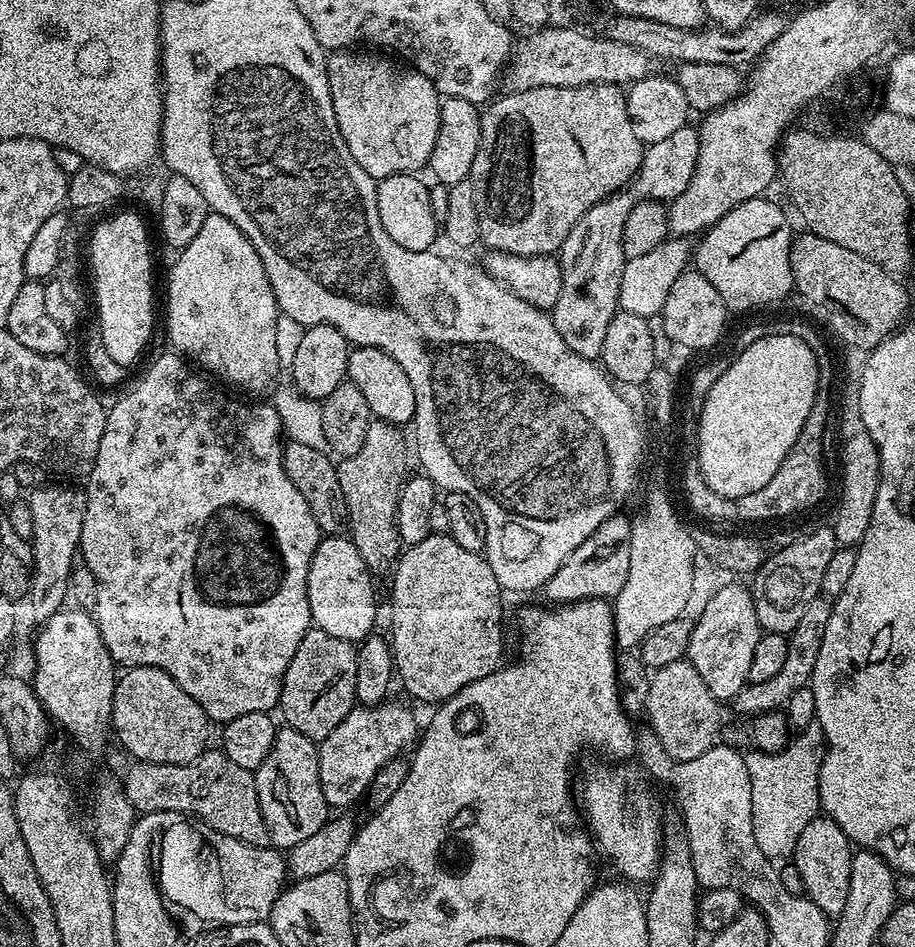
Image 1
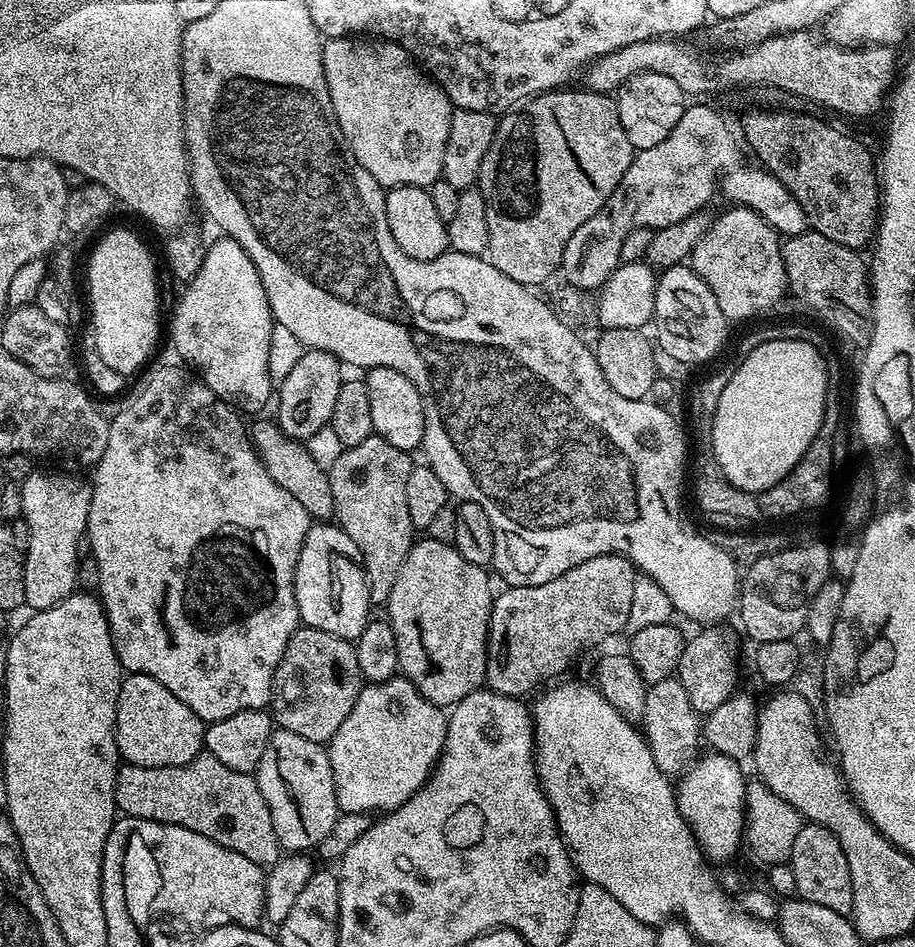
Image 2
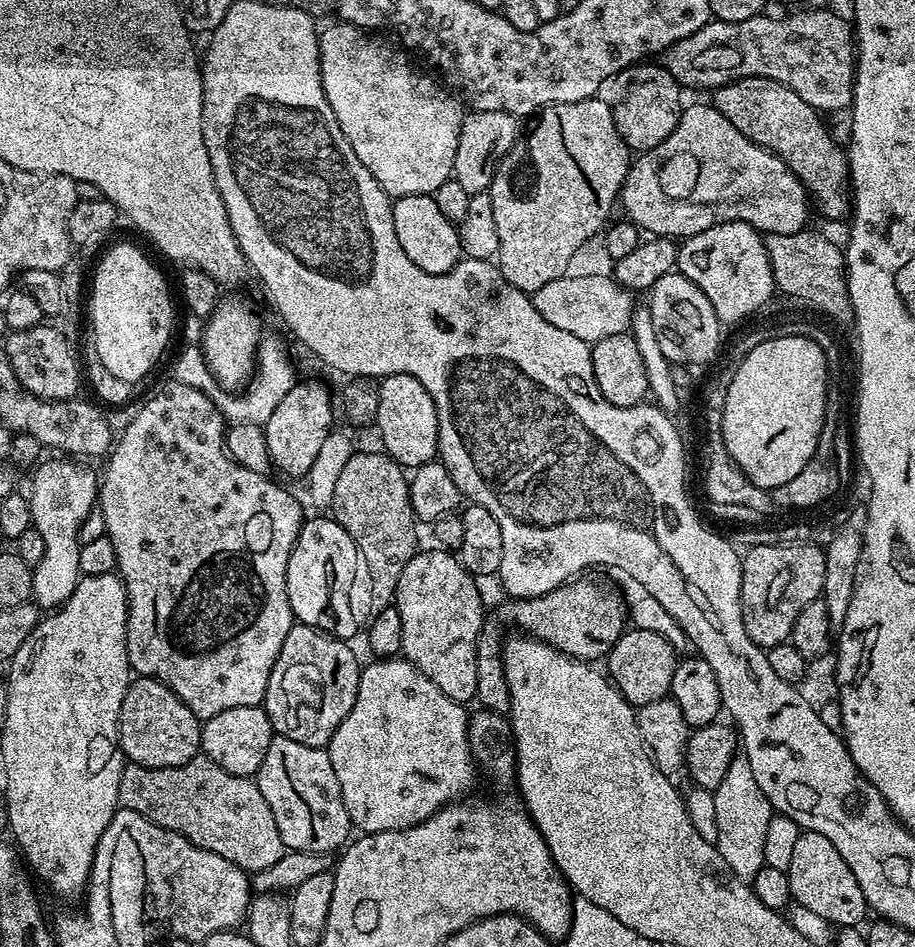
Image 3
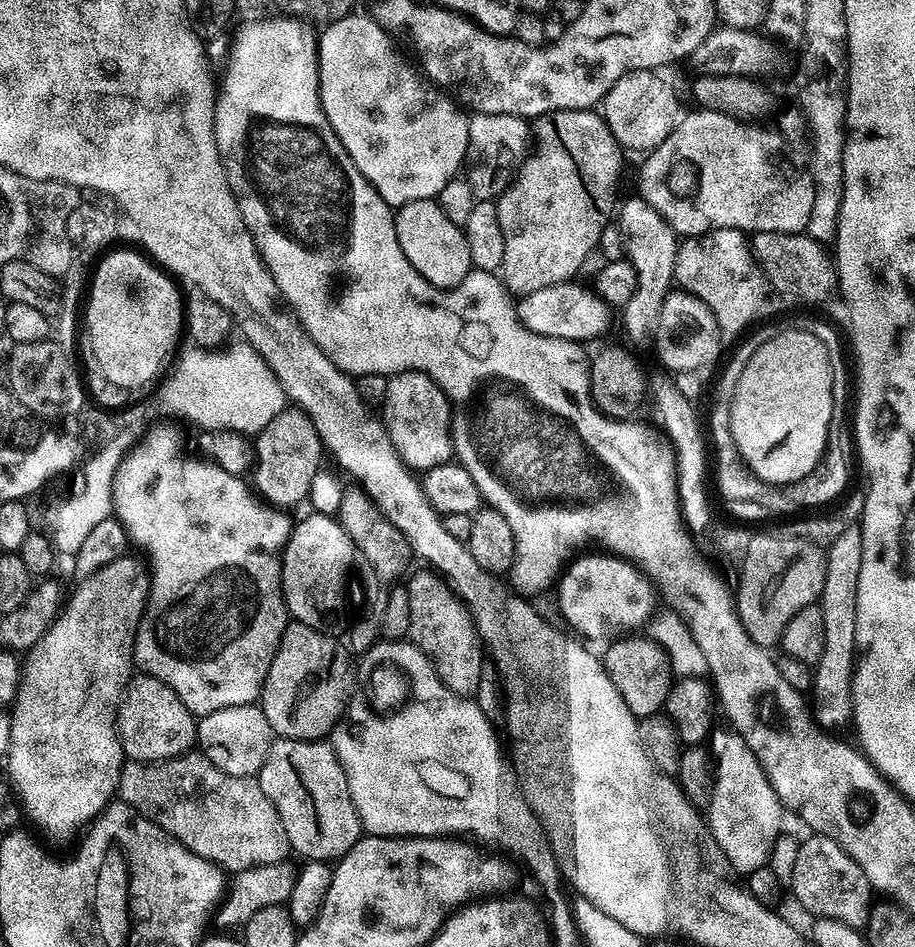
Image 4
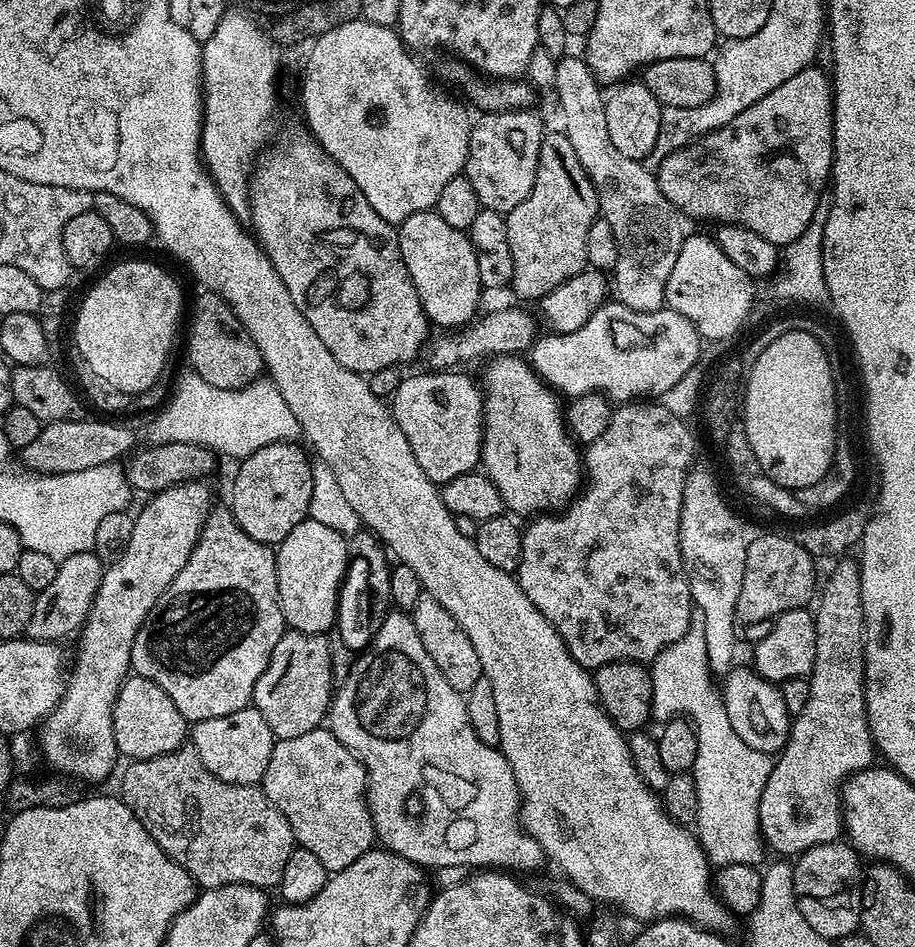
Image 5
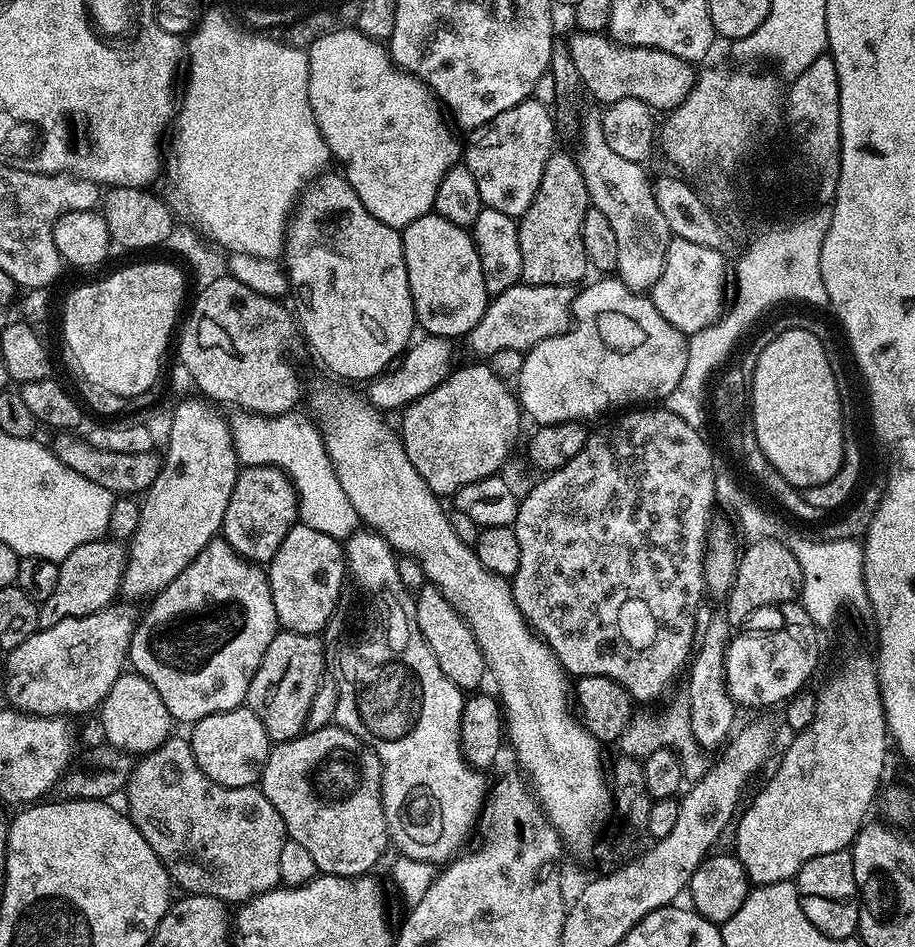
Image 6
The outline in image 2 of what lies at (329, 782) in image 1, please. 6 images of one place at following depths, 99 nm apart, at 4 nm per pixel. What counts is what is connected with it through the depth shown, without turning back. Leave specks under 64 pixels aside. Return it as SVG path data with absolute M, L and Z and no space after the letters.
M393 678L381 684L365 683L354 710L346 714L346 722L326 745L341 813L386 813L402 806L432 775L447 729L445 709L431 704L410 681Z

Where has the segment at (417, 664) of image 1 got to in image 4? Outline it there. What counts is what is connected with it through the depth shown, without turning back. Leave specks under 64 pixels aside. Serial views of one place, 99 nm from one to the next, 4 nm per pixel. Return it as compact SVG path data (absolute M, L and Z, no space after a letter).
M413 571L406 580L410 594L408 636L411 643L428 655L434 670L450 691L459 696L475 697L478 682L482 678L482 666L486 662L486 652L476 632L476 624L466 605L443 579L435 571L423 571L416 573Z

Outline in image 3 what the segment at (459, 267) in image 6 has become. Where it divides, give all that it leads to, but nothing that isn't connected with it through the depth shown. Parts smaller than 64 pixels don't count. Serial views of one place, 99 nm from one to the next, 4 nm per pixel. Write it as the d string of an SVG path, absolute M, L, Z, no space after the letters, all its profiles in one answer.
M410 194L399 197L391 205L394 218L394 234L398 234L398 246L406 250L406 258L426 270L426 274L446 274L462 258L460 233L457 225L448 221L442 210L438 210L435 195Z

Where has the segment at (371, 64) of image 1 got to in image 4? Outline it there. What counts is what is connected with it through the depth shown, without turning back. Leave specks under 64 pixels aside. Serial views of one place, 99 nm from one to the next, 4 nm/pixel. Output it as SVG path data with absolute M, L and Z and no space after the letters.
M353 14L342 18L338 22L327 25L323 29L324 32L318 36L318 83L320 86L320 106L324 111L326 118L334 134L338 138L338 142L342 142L342 146L346 150L346 154L350 154L350 158L354 162L354 166L358 166L358 170L362 174L362 178L366 178L366 182L370 186L374 186L374 190L387 202L392 209L401 208L406 202L418 202L419 200L431 200L439 197L442 186L446 186L446 182L457 179L456 172L465 167L466 157L468 154L468 121L469 113L451 96L445 94L441 89L433 86L415 67L411 68L406 61L400 57L400 52L395 48L393 37L385 32L383 26L379 24L371 15L359 16Z

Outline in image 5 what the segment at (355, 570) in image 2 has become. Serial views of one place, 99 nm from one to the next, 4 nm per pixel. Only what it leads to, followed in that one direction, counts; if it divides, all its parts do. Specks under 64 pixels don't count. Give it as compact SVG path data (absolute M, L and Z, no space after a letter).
M311 518L303 520L275 549L278 598L284 623L291 631L328 634L336 628L339 590L348 569L350 544L338 530Z

